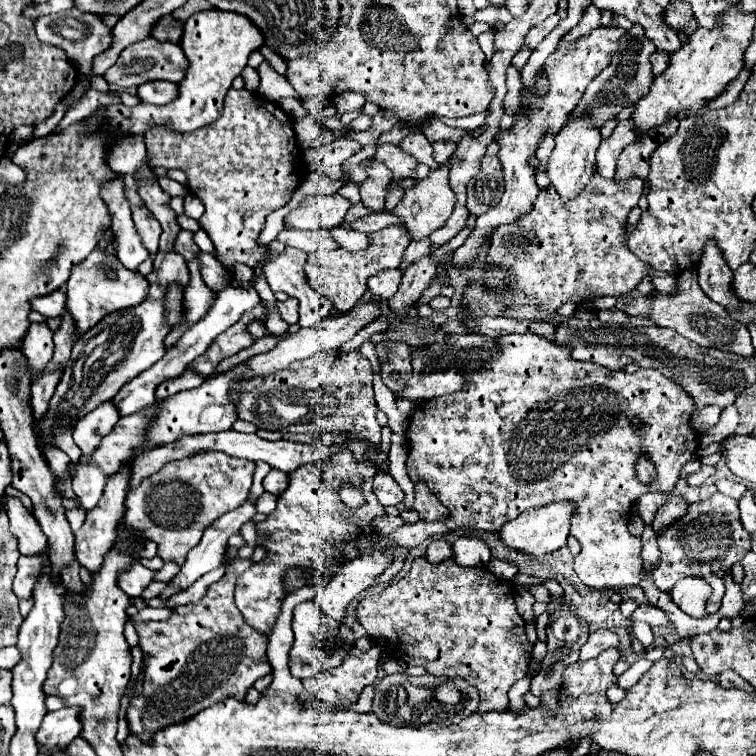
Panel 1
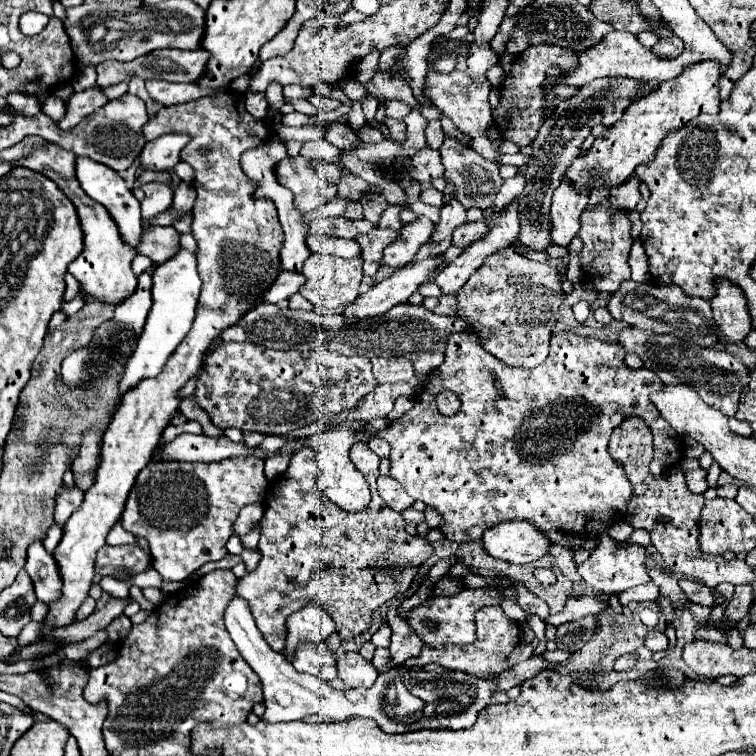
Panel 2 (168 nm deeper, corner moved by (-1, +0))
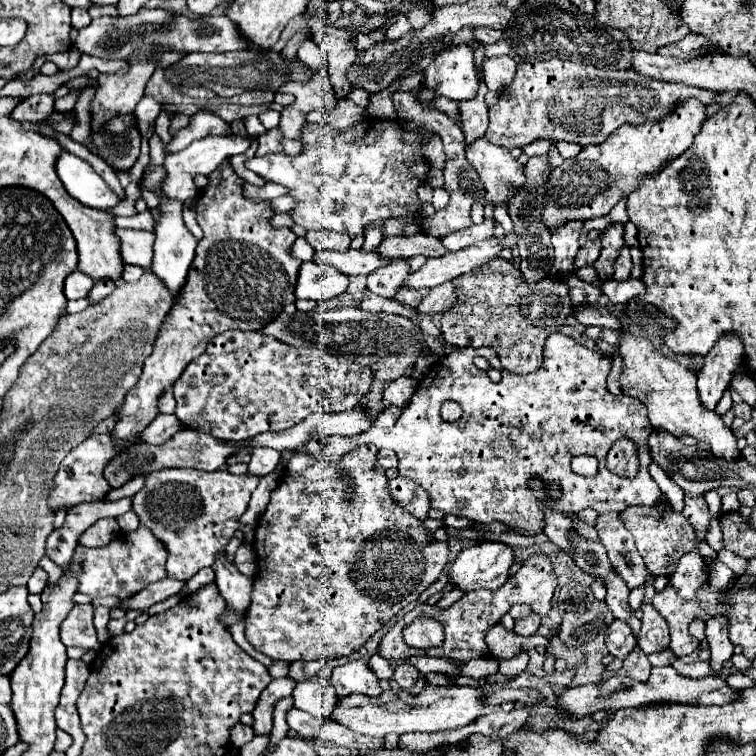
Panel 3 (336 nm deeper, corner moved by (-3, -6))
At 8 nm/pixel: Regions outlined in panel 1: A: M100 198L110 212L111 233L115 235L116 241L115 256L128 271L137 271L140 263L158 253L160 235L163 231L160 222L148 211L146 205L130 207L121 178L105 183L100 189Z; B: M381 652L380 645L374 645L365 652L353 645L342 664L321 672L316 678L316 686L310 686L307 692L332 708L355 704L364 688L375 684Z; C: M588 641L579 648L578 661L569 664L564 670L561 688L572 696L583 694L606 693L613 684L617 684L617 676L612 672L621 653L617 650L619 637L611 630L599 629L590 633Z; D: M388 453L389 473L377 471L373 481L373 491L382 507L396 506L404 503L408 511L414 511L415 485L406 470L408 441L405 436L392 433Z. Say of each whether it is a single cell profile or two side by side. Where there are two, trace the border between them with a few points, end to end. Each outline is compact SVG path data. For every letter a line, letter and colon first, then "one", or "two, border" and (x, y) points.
A: two, border (131, 208), (130, 212), (134, 227), (149, 255)
B: one
C: two, border (616, 648), (608, 647), (594, 657), (578, 661)
D: two, border (390, 473), (391, 477), (402, 489), (404, 495), (402, 502)

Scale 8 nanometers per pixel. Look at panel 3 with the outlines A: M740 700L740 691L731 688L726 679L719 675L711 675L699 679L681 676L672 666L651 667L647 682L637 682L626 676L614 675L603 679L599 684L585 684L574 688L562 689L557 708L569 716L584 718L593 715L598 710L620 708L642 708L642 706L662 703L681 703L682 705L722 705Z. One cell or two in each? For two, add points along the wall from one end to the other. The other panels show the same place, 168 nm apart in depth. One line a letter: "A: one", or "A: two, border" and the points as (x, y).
A: one

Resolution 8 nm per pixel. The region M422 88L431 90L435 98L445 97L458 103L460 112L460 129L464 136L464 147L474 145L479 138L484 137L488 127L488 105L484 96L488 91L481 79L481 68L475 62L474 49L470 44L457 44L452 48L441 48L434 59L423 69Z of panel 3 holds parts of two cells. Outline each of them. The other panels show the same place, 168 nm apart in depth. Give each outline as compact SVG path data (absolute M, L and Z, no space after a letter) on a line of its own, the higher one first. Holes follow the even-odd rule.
M470 44L441 48L423 69L422 88L431 90L435 98L445 97L456 103L472 100L481 85L481 68L475 62Z
M481 82L475 98L458 103L460 112L460 129L464 136L464 147L474 145L479 138L484 137L488 127L488 105L484 96L488 91L484 82Z

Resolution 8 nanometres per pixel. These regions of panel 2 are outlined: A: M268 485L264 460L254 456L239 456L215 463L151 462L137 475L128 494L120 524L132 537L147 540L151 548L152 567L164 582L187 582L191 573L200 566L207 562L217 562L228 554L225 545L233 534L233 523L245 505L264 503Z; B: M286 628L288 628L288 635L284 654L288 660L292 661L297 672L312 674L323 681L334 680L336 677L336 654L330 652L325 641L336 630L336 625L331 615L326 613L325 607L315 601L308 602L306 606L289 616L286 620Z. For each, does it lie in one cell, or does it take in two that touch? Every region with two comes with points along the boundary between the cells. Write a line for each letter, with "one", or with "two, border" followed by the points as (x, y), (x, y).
A: one
B: two, border (324, 641), (301, 641), (292, 651), (292, 660)

